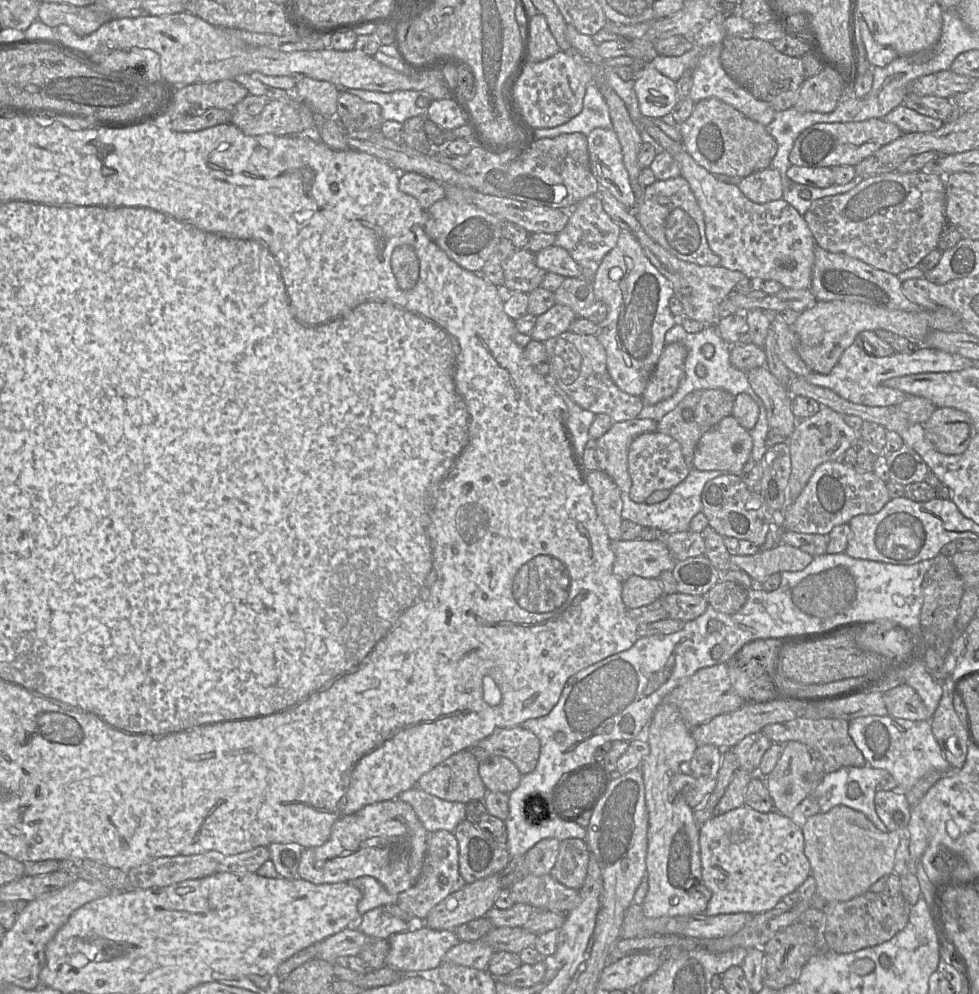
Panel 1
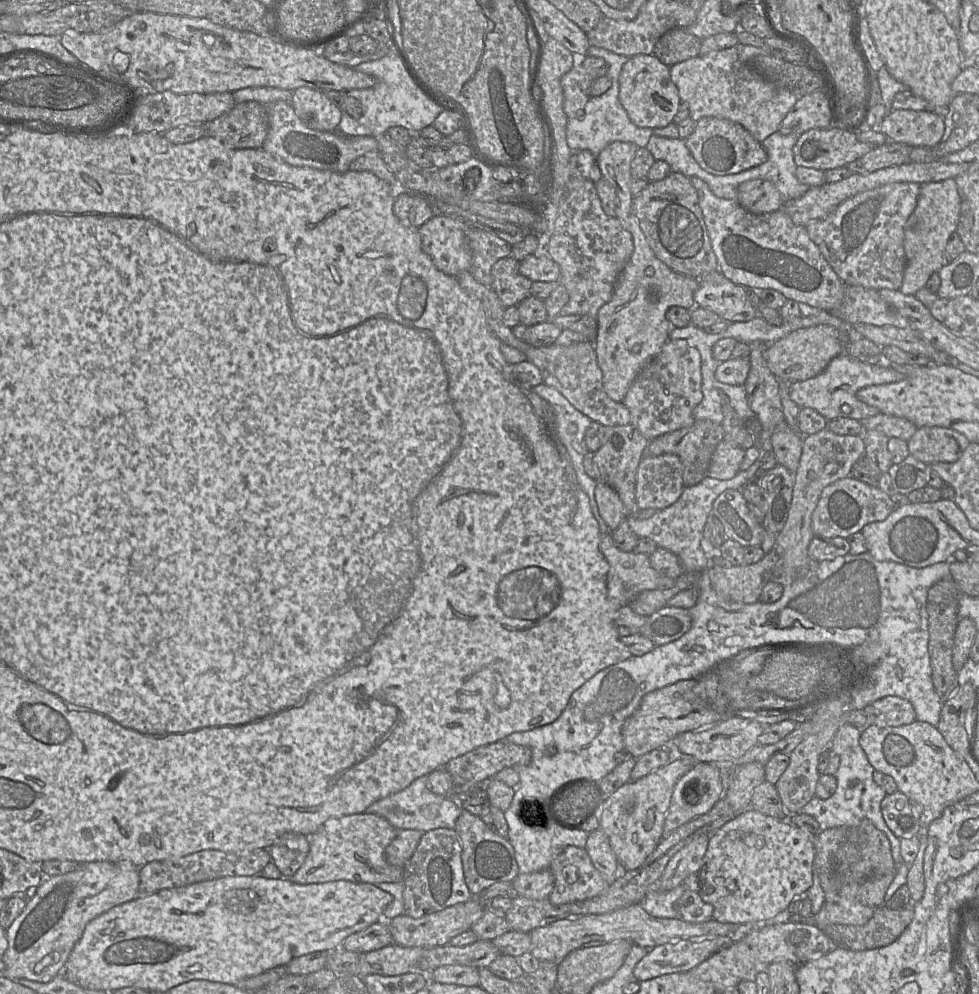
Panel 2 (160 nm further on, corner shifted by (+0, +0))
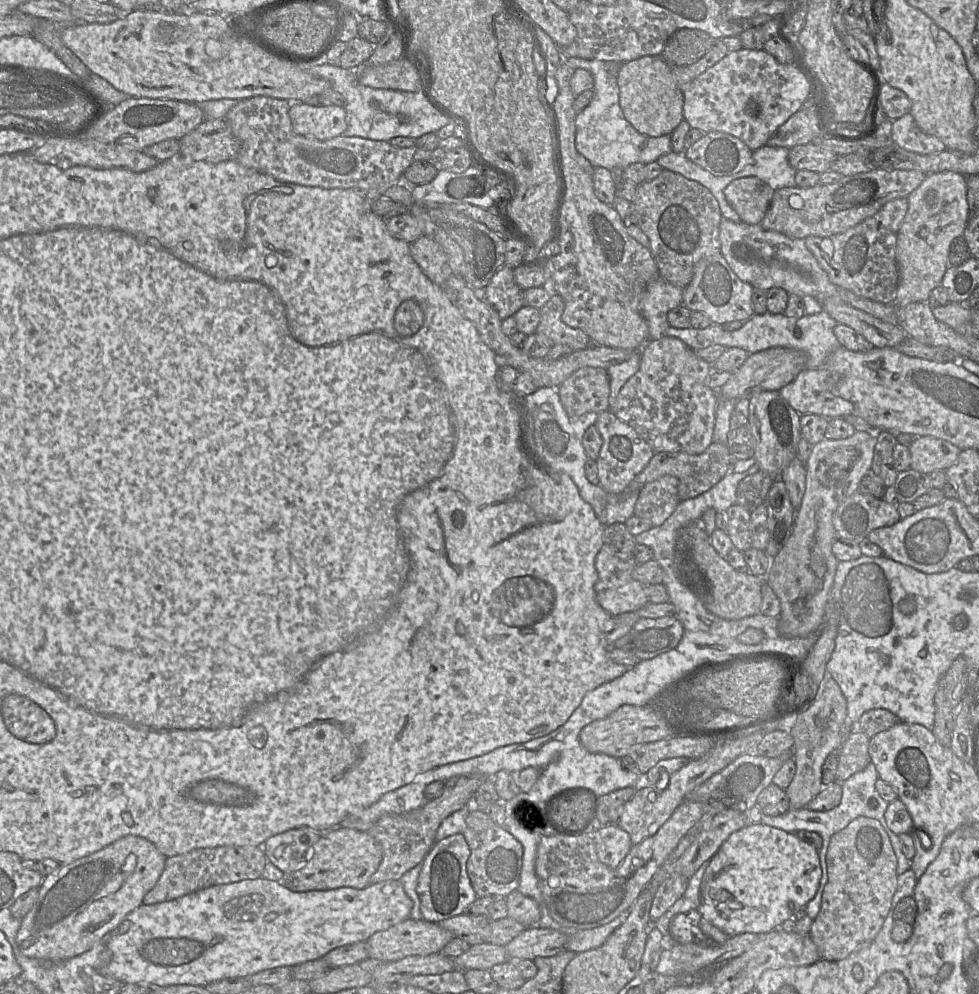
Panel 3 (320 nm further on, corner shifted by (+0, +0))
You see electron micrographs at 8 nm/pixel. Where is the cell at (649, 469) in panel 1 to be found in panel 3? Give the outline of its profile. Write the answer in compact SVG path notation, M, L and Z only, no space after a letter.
M671 475L647 483L639 491L633 515L649 522L651 527L662 525L680 502L678 486L678 479Z

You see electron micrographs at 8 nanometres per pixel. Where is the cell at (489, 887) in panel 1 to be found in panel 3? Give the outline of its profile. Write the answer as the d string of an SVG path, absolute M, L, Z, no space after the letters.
M408 918L366 940L368 958L389 963L408 956L440 953L454 935L439 923Z

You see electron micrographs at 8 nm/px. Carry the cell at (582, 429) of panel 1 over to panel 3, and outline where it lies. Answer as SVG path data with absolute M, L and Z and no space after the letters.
M538 387L533 393L524 397L526 422L524 426L523 444L530 457L544 468L566 473L576 484L581 498L589 503L596 516L604 523L604 513L608 501L608 493L598 484L588 481L584 465L588 459L582 445L586 429L595 425L598 414L588 412L578 417L570 417L565 411L557 388Z

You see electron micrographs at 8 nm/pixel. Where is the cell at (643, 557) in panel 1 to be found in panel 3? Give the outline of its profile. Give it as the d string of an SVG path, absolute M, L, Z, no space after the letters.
M602 547L595 560L598 580L595 583L595 599L597 603L612 617L625 612L633 612L649 602L646 586L635 580L632 571L635 564L631 560L621 560L607 547Z

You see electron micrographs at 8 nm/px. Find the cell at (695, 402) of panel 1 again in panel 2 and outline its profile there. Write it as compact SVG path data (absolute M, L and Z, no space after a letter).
M696 419L688 427L675 430L650 440L644 450L644 456L675 454L679 457L683 468L684 487L700 483L709 474L709 467L717 445L725 438L722 424L707 419Z

